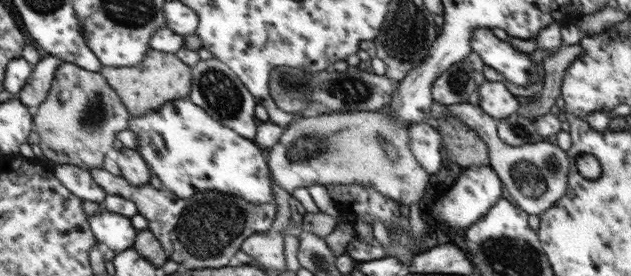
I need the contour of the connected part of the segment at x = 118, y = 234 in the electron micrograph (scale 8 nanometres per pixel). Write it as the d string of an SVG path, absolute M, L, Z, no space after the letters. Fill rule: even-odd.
M103 209L88 218L93 234L105 248L117 253L135 244L137 231L130 225L128 217Z

